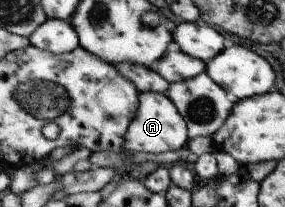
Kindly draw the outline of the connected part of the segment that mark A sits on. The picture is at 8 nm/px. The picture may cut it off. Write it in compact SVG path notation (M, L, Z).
M144 91L138 93L138 106L126 127L122 150L132 152L164 152L174 150L185 152L188 142L185 119L164 93Z

